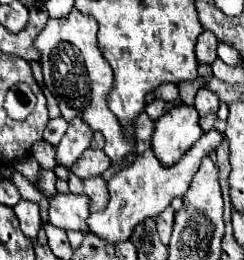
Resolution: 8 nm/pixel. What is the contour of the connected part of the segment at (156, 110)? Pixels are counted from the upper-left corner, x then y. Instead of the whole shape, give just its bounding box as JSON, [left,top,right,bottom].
[145,99,169,121]

